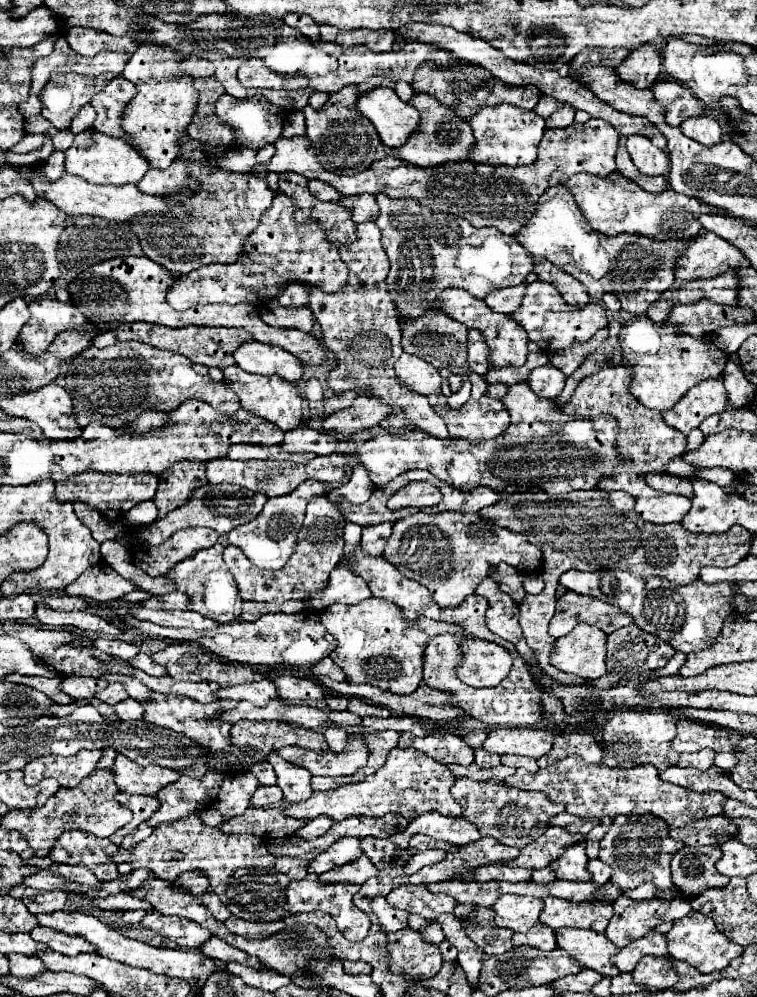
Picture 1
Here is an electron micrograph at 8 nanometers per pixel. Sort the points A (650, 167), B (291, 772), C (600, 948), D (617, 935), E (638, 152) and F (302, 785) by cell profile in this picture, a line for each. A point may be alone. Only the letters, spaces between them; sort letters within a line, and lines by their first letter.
A E
B F
C
D

